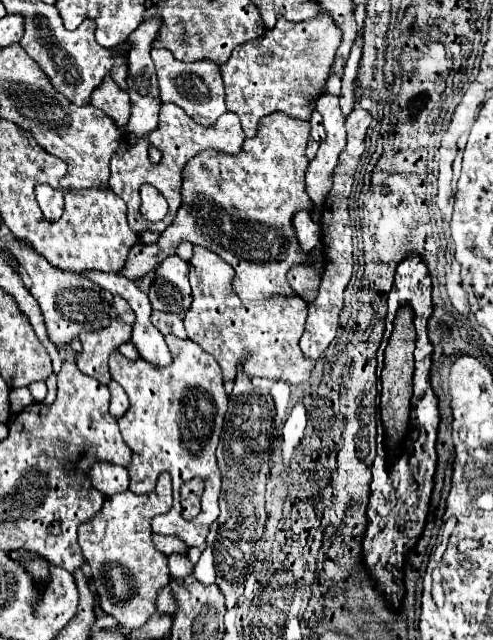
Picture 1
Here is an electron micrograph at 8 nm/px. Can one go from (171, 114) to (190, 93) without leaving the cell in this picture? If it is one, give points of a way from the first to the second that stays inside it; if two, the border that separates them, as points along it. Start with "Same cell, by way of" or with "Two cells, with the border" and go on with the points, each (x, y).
Two cells, with the border (161, 104), (175, 103), (196, 123), (204, 127), (210, 127), (210, 125), (216, 123), (218, 117), (227, 110)

